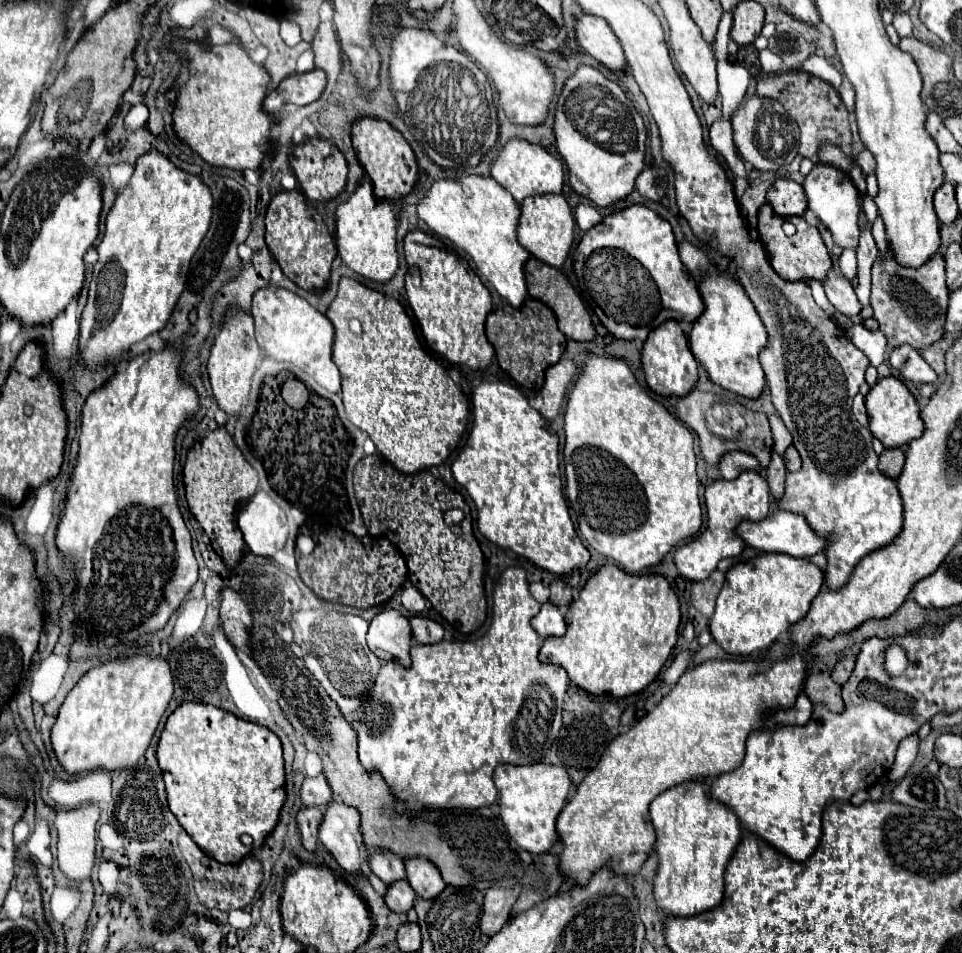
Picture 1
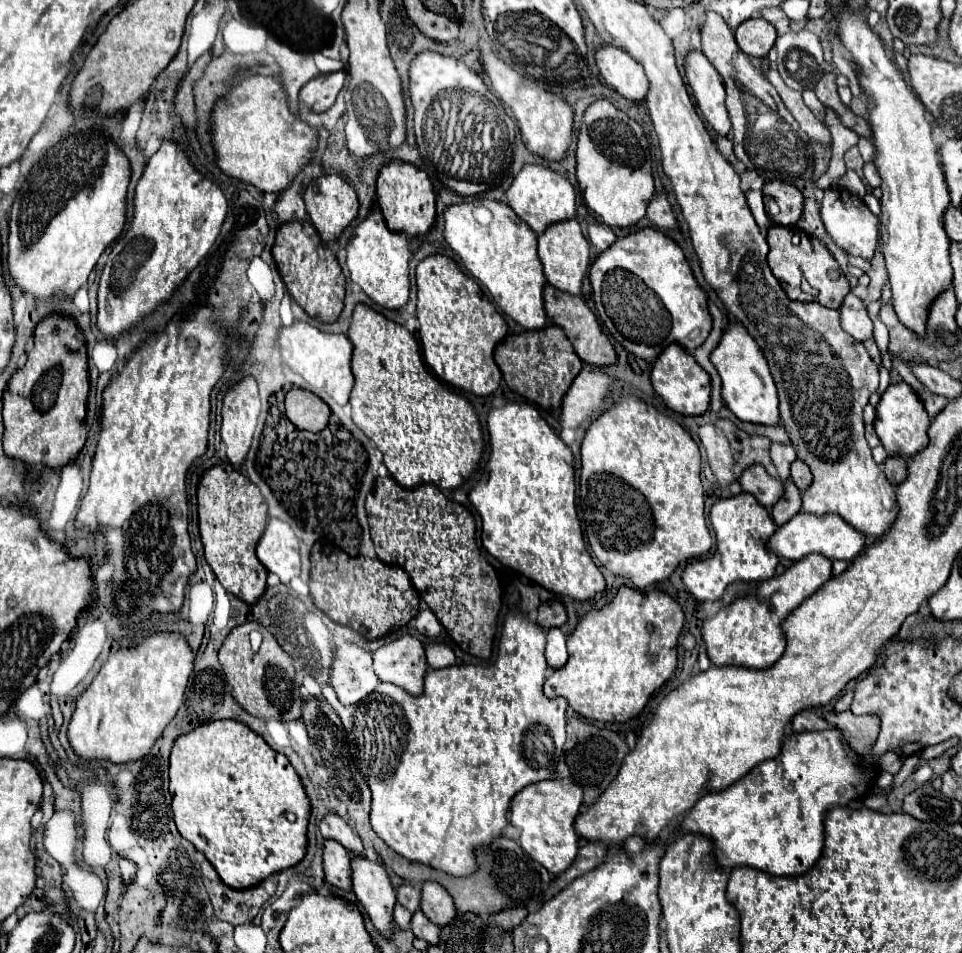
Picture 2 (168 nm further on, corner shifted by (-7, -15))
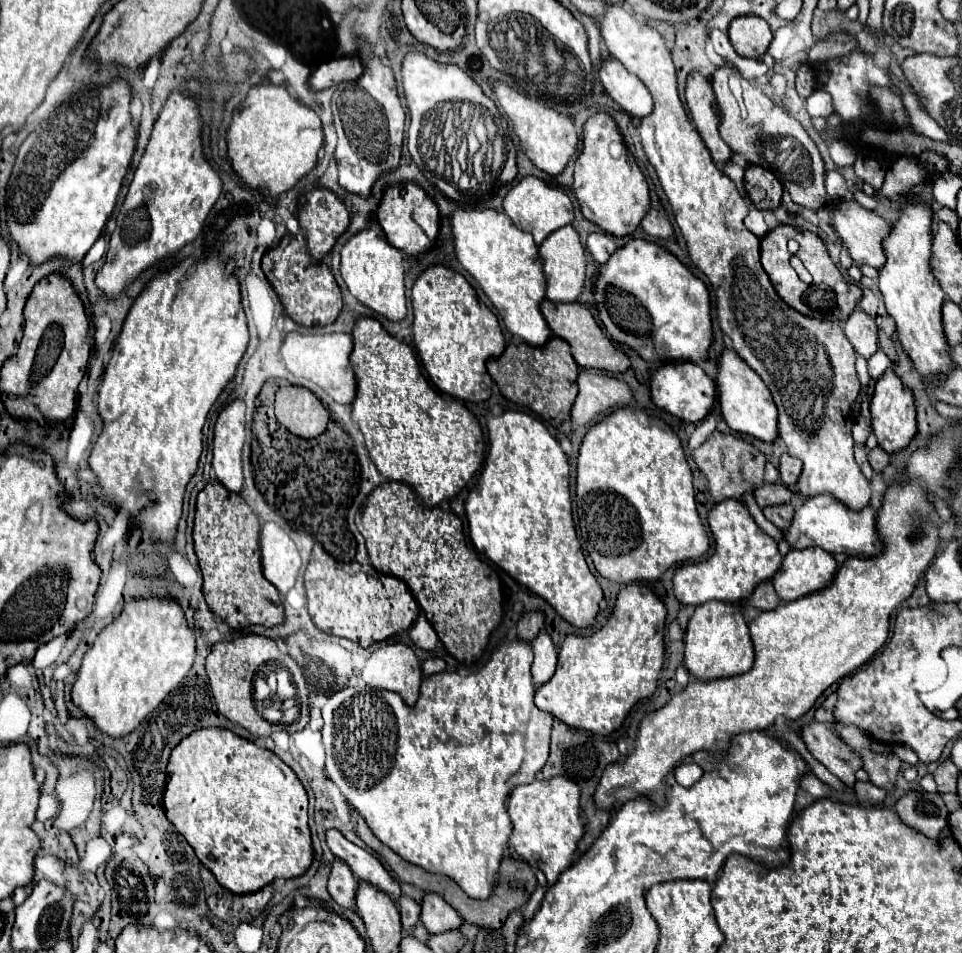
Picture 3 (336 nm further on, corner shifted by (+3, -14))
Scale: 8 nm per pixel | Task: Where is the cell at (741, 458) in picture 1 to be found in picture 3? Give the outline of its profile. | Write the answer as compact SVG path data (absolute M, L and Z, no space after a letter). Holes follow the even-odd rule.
M763 484L757 490L753 490L753 496L761 508L765 506L775 506L775 504L785 504L791 500L791 490L785 488L783 484Z

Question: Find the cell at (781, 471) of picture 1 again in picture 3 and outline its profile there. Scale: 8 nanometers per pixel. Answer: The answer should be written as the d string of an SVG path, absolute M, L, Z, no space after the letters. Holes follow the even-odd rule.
M777 504L763 508L763 514L769 522L773 522L779 530L785 530L793 518L793 504Z

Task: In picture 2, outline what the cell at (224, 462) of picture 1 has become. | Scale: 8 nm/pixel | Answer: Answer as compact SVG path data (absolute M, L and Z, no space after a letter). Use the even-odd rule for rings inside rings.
M229 463L209 469L199 483L199 529L205 547L205 559L219 583L237 599L255 605L267 587L269 571L259 563L255 547L265 531L267 503L259 491L241 471Z

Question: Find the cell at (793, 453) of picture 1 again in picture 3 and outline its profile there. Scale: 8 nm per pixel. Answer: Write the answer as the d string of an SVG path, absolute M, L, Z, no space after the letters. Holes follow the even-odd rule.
M787 452L779 458L779 476L781 476L781 484L785 484L787 488L795 486L799 480L799 474L803 470L803 462L799 458L789 456Z

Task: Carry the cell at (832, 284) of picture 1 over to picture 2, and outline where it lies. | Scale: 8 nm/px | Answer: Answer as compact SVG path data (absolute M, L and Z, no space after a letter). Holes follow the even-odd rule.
M853 293L847 295L843 307L839 309L841 313L841 323L843 329L859 343L873 339L873 321L867 315L867 309L863 305L863 301L859 297L855 297Z

